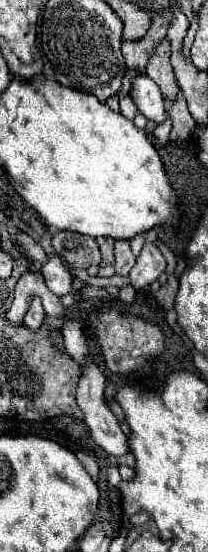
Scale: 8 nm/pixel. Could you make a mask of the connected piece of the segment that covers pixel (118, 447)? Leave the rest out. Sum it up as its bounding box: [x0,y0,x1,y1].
[77,354,127,456]

